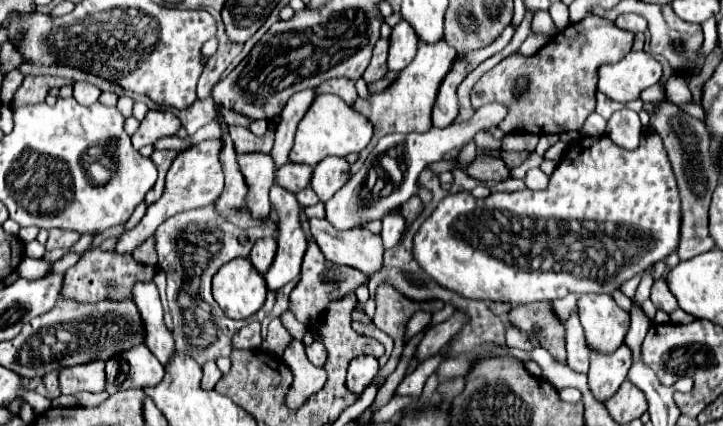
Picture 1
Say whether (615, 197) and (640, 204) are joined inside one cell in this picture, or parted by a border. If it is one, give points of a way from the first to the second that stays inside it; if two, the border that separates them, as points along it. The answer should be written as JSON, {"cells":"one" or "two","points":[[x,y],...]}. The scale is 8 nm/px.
{"cells":"one","points":[[643,200]]}

